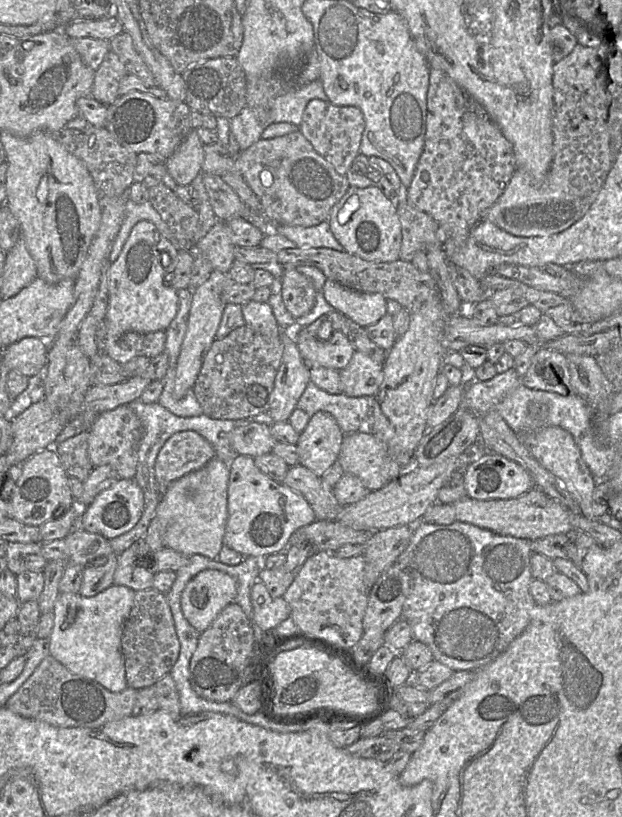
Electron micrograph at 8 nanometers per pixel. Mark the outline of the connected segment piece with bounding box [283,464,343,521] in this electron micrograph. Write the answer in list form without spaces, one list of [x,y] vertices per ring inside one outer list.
[[[290,466],[283,484],[304,496],[317,520],[334,521],[341,512],[343,506],[336,500],[332,488],[304,466]]]

